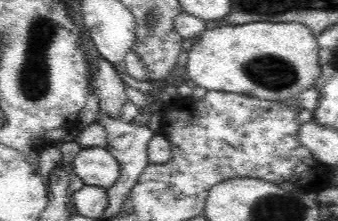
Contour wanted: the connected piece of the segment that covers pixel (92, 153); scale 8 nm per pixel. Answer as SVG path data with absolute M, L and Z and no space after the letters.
M107 147L83 148L73 160L73 172L88 186L110 188L120 176L120 163Z

